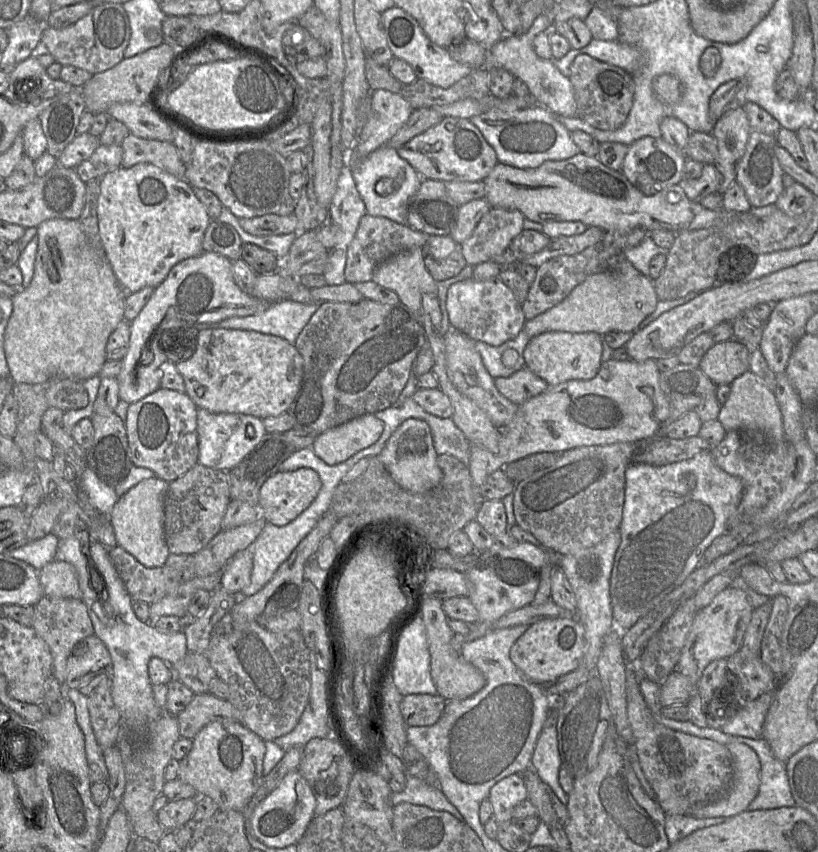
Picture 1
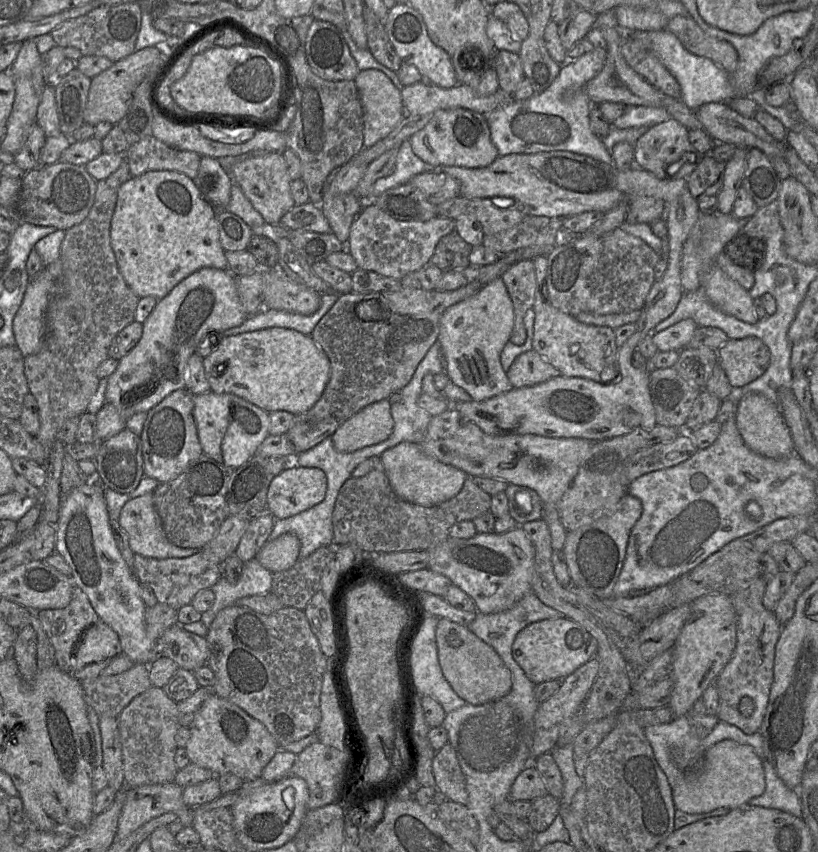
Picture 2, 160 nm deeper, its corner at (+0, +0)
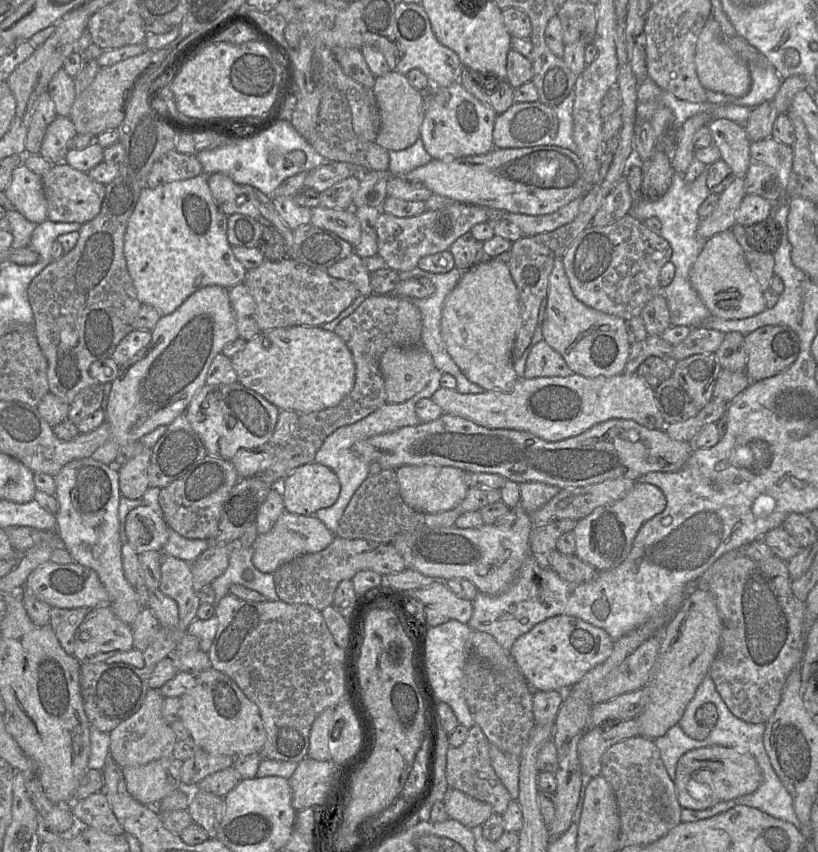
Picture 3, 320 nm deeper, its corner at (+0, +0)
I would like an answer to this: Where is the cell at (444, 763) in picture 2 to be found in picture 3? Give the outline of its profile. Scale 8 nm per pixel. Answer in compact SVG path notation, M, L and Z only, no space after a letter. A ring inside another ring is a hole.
M473 725L465 742L458 747L449 747L447 751L446 779L450 788L457 789L463 793L489 803L498 815L503 815L507 809L511 796L496 775L490 759L491 743L481 728Z

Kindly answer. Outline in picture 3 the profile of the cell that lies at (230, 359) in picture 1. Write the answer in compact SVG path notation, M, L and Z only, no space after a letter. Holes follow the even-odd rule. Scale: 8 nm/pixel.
M289 326L260 331L247 341L245 348L233 355L231 363L237 381L253 390L280 410L298 414L311 413L338 405L353 389L355 364L344 341L334 331L320 326Z

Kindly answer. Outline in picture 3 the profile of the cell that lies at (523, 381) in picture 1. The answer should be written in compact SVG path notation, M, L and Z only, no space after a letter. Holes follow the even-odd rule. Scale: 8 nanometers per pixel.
M541 339L526 359L523 378L567 377L572 373L563 357Z

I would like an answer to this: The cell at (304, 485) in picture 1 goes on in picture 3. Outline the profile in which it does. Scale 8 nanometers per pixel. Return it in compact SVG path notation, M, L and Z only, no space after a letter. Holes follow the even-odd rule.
M317 462L295 468L280 483L285 511L313 515L317 510L333 505L341 485L335 472Z

